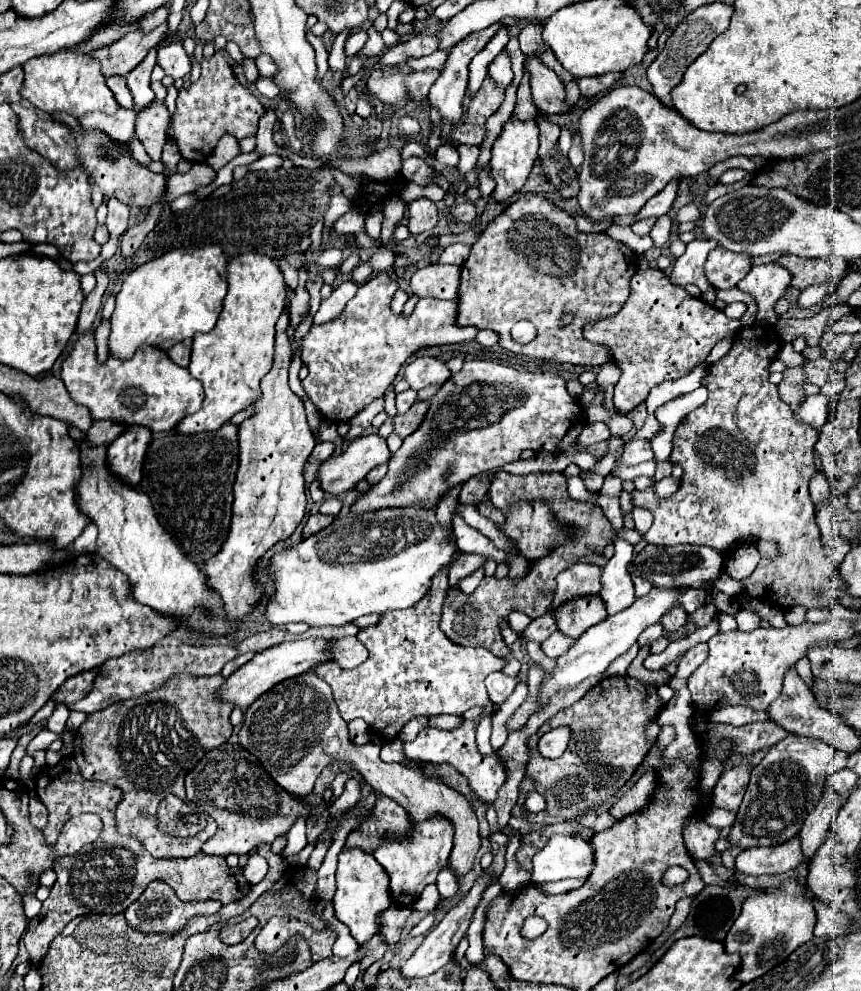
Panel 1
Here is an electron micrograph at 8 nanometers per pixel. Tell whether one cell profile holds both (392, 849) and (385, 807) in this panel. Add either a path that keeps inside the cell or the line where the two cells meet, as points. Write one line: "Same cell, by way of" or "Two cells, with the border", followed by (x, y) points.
Two cells, with the border (374, 854), (376, 849), (383, 845), (385, 838), (396, 838), (399, 840), (407, 838), (411, 828), (413, 828), (413, 822)

